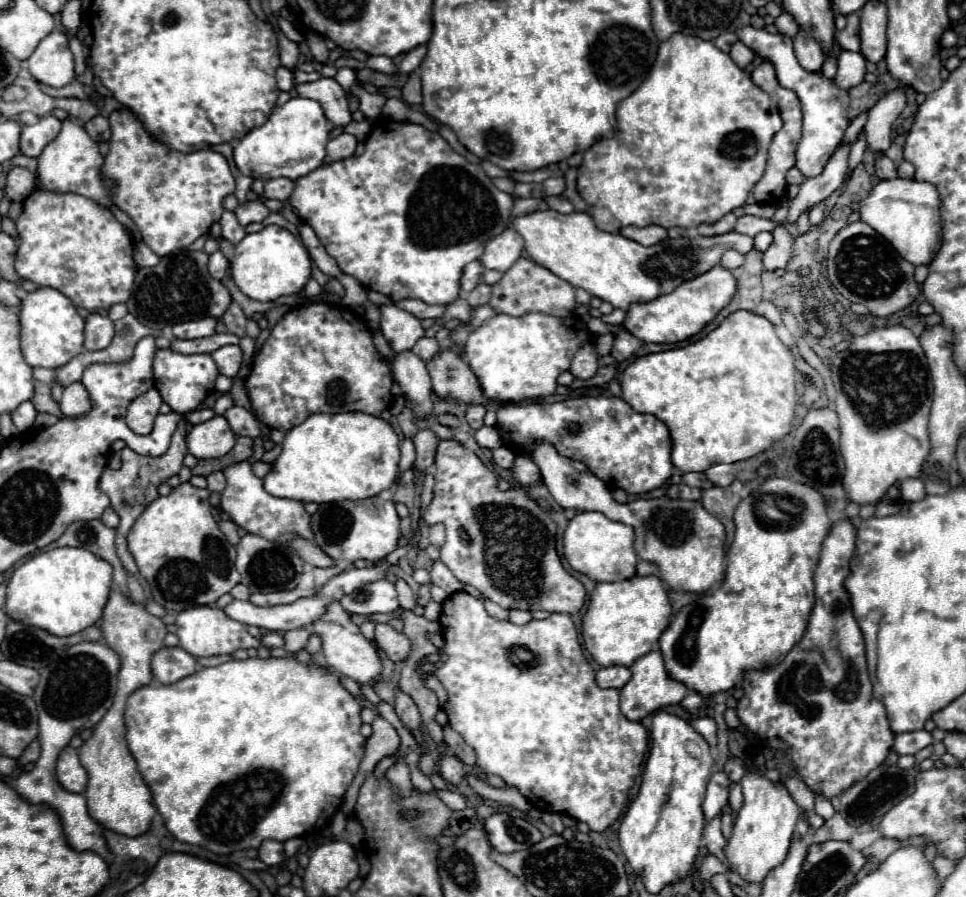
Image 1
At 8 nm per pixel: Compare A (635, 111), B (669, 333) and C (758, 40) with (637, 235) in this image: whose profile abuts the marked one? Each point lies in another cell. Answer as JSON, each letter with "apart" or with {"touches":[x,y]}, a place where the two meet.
{"A":{"touches":[643,226]},"B":"apart","C":"apart"}

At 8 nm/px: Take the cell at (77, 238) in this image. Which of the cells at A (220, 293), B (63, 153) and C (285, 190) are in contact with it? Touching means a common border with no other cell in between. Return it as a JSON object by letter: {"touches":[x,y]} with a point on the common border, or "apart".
{"A":{"touches":[133,285]},"B":{"touches":[74,192]},"C":"apart"}

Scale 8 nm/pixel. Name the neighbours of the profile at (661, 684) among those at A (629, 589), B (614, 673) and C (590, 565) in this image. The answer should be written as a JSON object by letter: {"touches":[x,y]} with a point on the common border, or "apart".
{"A":{"touches":[639,658]},"B":{"touches":[629,678]},"C":"apart"}

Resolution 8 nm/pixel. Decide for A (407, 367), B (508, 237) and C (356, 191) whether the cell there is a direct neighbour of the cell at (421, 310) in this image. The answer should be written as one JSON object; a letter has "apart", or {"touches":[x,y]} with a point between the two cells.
{"A":"apart","B":"apart","C":{"touches":[421,300]}}

